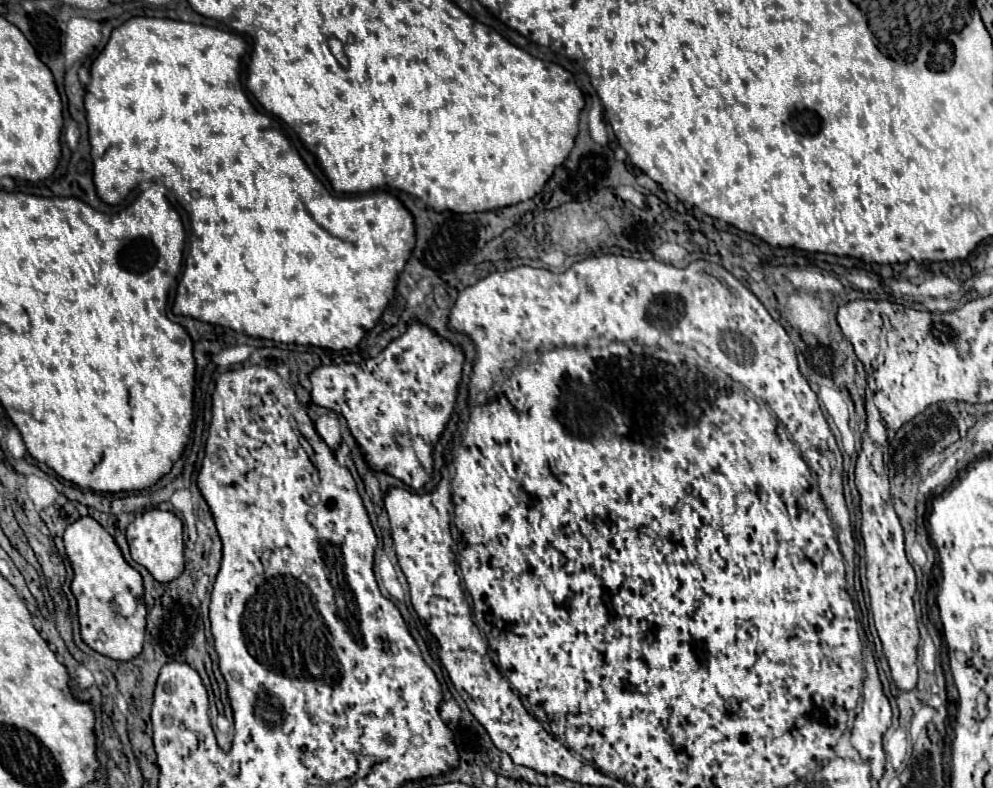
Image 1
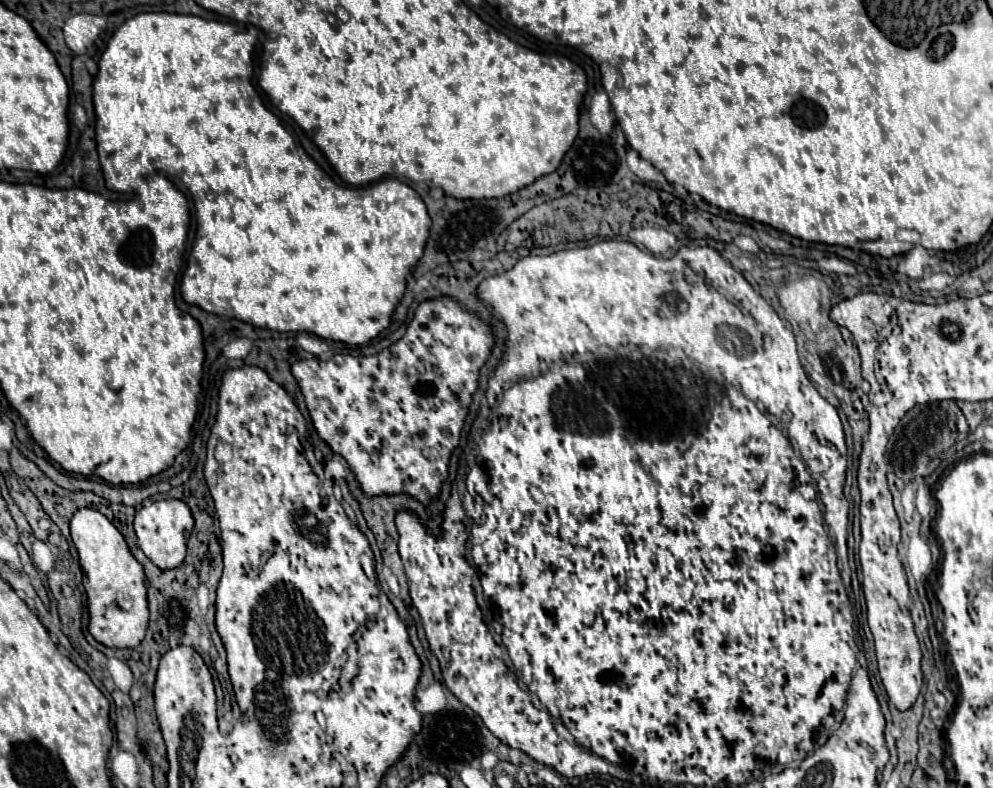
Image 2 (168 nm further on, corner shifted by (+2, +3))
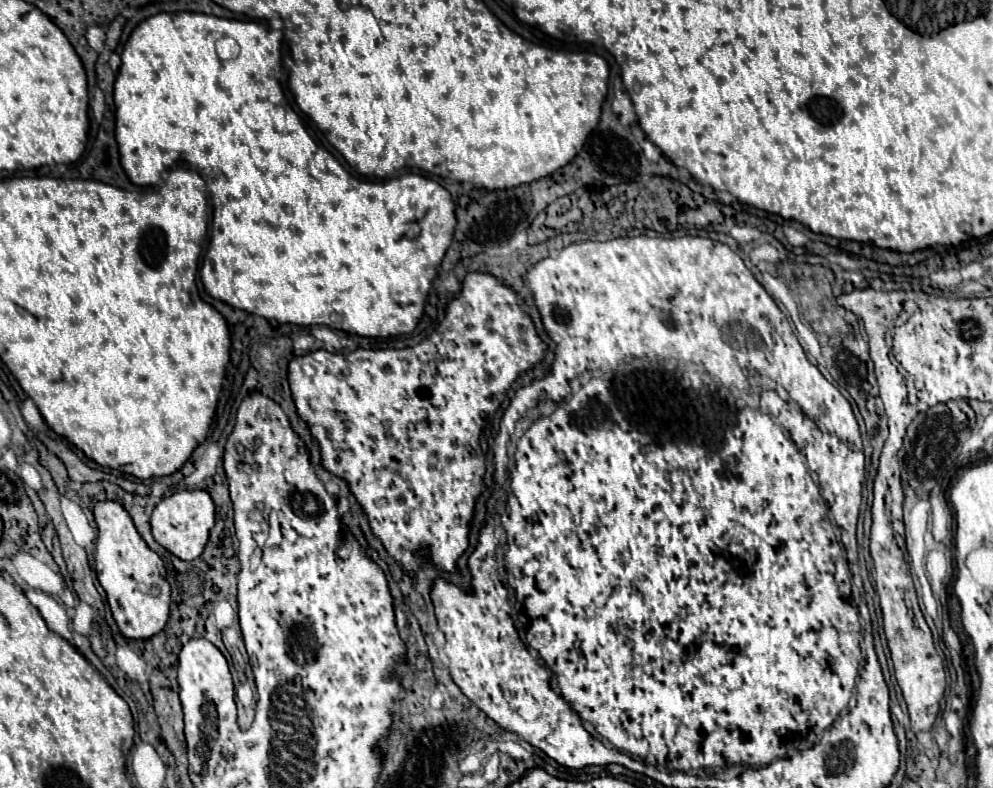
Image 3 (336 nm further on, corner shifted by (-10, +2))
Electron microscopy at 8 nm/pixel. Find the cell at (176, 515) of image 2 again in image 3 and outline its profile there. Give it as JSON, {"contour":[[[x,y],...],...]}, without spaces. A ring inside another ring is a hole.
{"contour":[[[178,491],[162,499],[150,519],[154,539],[172,555],[182,561],[194,561],[200,557],[208,533],[214,527],[214,501],[206,491]]]}

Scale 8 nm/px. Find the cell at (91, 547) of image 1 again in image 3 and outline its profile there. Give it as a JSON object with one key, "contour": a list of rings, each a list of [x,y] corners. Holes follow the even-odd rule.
{"contour":[[[96,503],[94,521],[98,525],[96,573],[100,585],[106,591],[106,601],[114,621],[126,639],[150,639],[160,633],[168,621],[170,585],[166,581],[164,563],[154,551],[148,549],[120,503]]]}

